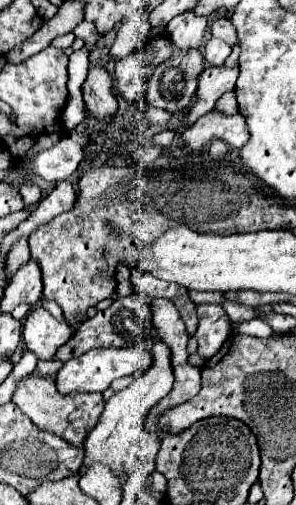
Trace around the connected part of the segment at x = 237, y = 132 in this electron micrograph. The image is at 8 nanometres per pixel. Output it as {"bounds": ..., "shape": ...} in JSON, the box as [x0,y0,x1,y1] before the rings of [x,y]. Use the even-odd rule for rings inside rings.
{"bounds":[182,109,248,153],"shape":[[[214,109],[200,117],[192,127],[186,127],[182,139],[186,153],[200,153],[214,139],[222,139],[232,147],[242,147],[248,139],[248,127],[240,113],[226,115]]]}

